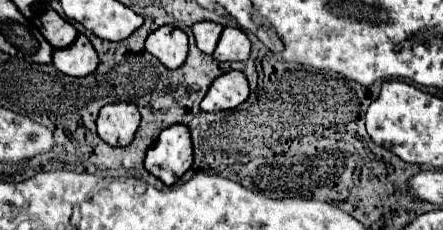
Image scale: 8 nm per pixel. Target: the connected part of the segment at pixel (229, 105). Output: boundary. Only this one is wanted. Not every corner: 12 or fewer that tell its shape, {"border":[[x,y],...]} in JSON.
{"border":[[242,71],[220,75],[202,111],[234,109],[248,99]]}

